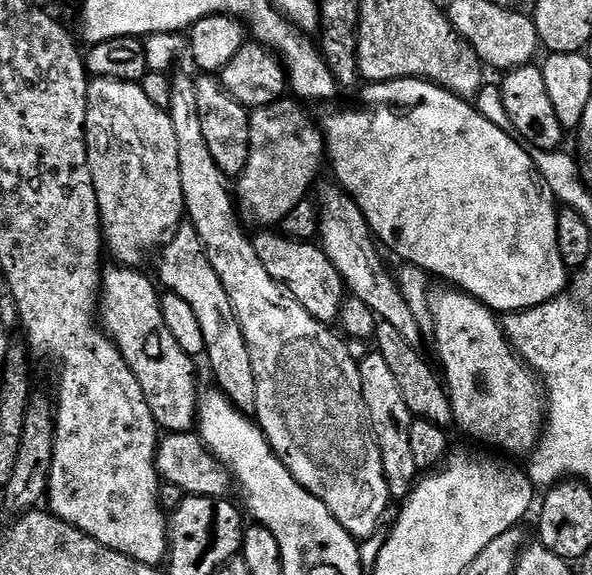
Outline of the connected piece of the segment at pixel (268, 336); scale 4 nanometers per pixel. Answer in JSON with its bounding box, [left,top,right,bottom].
[169,74,392,540]

